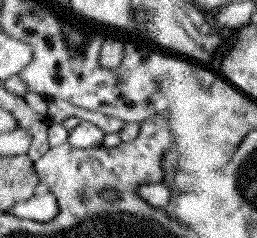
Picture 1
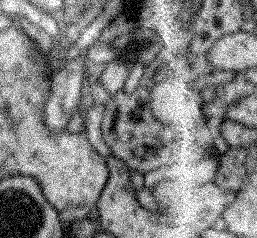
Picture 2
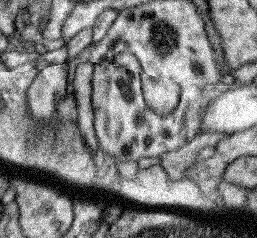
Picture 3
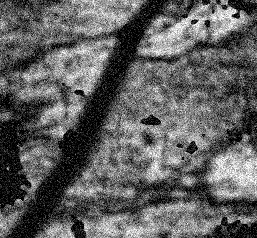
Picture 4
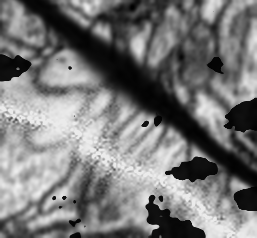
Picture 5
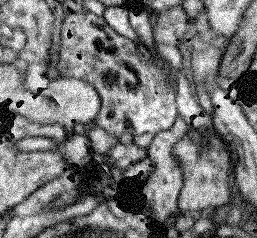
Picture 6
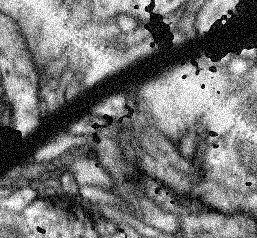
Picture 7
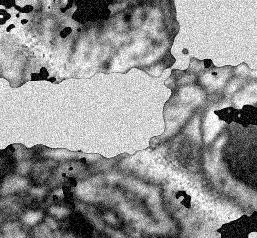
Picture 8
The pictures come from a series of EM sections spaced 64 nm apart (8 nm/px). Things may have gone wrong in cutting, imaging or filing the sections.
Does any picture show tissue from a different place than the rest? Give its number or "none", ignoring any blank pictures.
4

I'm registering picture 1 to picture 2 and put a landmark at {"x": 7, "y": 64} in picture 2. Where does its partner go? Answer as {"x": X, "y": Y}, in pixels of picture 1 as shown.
{"x": 256, "y": 59}

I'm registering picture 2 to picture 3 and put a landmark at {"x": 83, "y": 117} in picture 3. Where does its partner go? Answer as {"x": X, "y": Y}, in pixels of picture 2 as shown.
{"x": 91, "y": 135}

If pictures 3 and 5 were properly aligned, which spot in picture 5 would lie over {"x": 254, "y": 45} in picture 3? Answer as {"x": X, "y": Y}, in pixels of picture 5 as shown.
{"x": 4, "y": 20}

